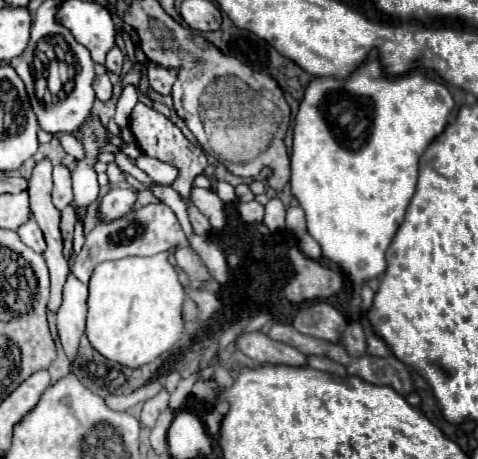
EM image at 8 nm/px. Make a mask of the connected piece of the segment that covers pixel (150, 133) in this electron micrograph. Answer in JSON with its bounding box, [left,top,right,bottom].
[129,102,211,236]

